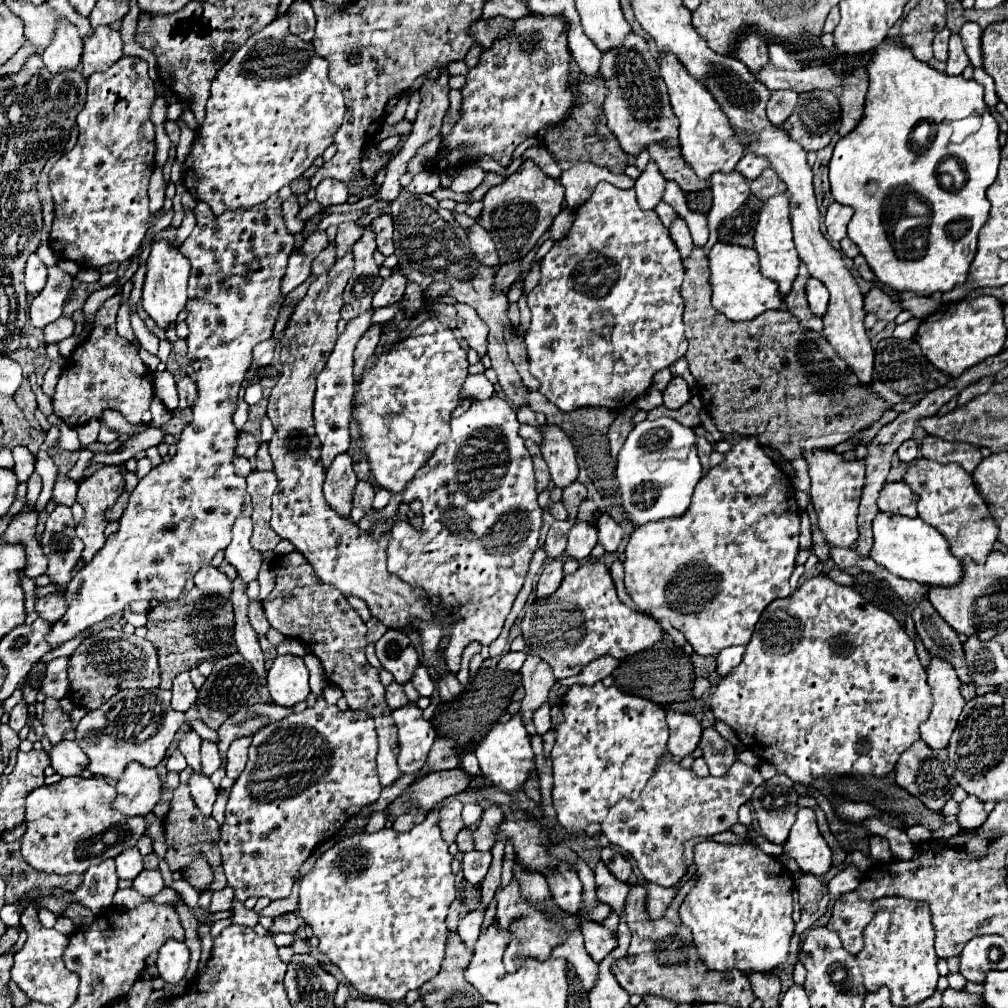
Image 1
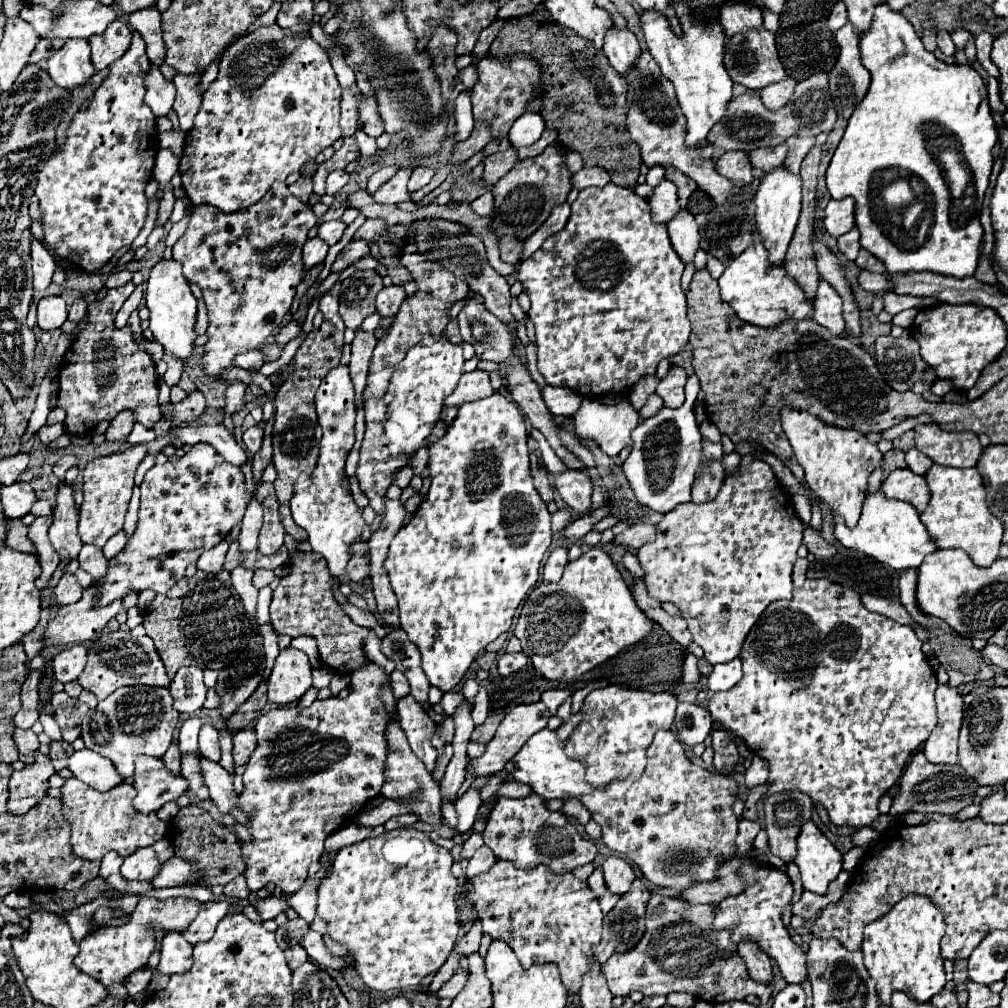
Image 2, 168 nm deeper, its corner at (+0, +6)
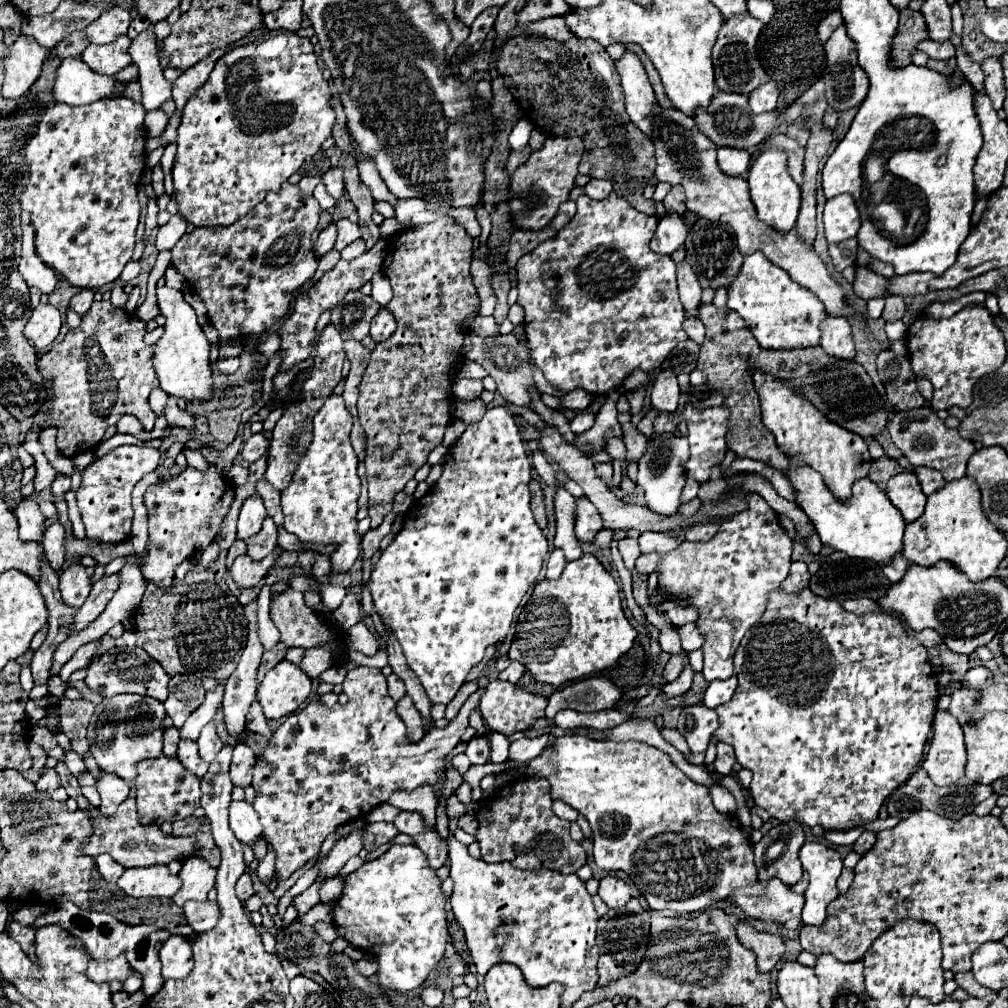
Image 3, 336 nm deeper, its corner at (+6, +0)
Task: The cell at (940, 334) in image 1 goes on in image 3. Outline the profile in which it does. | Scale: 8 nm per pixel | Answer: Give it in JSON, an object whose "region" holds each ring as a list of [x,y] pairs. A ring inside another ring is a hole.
{"region":[[[967,306],[947,320],[917,316],[907,328],[907,348],[913,372],[927,378],[935,388],[931,398],[931,408],[935,410],[947,410],[949,406],[967,408],[975,382],[987,372],[995,372],[1007,356],[1005,338],[985,306]]]}

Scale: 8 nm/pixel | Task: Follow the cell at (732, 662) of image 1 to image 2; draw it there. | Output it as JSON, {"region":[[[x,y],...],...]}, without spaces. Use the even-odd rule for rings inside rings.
{"region":[[[735,658],[733,662],[727,662],[727,664],[717,664],[707,678],[707,688],[711,692],[729,690],[741,680],[741,676],[743,676],[743,672],[741,672],[741,660],[739,658]]]}

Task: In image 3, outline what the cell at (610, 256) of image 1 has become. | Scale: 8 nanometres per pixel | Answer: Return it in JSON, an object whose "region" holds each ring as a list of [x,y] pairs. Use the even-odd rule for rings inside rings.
{"region":[[[611,192],[607,198],[603,200],[591,200],[587,194],[581,194],[577,198],[577,212],[575,216],[571,218],[571,222],[561,228],[557,232],[557,236],[545,240],[543,244],[539,244],[533,252],[525,254],[523,258],[519,258],[517,262],[517,288],[519,288],[519,298],[517,298],[517,304],[523,306],[525,310],[525,338],[527,338],[527,344],[533,352],[533,360],[535,364],[541,368],[541,372],[545,374],[547,382],[557,388],[557,390],[563,390],[563,392],[569,392],[569,390],[575,390],[575,388],[583,388],[587,390],[589,394],[607,394],[615,388],[619,388],[623,384],[623,380],[635,370],[635,368],[641,368],[645,372],[651,372],[655,368],[659,368],[663,364],[663,360],[667,358],[667,354],[683,340],[687,340],[687,334],[685,330],[681,328],[681,322],[683,322],[683,306],[679,302],[679,292],[677,292],[677,282],[675,282],[675,262],[671,256],[661,256],[657,252],[653,252],[649,248],[649,240],[653,236],[653,228],[657,226],[657,216],[647,216],[639,210],[635,210],[633,206],[629,206],[621,196],[617,196],[615,192]],[[545,274],[555,274],[557,276],[557,292],[553,294],[545,282],[543,282],[543,276]]]}

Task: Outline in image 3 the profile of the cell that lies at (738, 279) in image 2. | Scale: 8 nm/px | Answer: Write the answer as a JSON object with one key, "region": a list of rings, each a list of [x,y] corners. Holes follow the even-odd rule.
{"region":[[[763,252],[745,256],[739,274],[727,290],[727,308],[735,310],[761,348],[805,348],[819,344],[819,322],[825,318],[821,300],[807,288],[795,284],[789,274],[771,264]]]}

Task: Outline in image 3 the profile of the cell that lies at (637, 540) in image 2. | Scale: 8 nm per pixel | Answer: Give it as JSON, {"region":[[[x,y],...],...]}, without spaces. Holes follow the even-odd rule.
{"region":[[[643,532],[637,542],[641,552],[671,552],[673,548],[677,548],[677,542],[681,540],[681,536],[667,536],[663,532]]]}

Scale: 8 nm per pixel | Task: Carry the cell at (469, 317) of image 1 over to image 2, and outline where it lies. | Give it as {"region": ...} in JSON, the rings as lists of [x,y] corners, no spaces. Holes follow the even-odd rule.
{"region":[[[469,300],[457,320],[463,342],[469,342],[475,348],[479,360],[501,364],[513,354],[509,328],[491,312],[487,312],[485,306],[477,300]]]}

